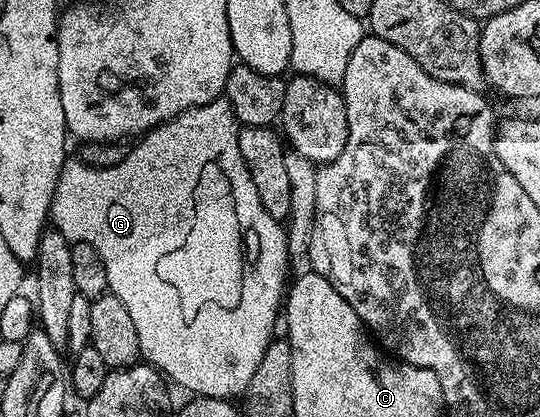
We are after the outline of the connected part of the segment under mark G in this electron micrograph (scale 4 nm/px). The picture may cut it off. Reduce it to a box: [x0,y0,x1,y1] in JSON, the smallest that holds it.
[51,97,289,399]

